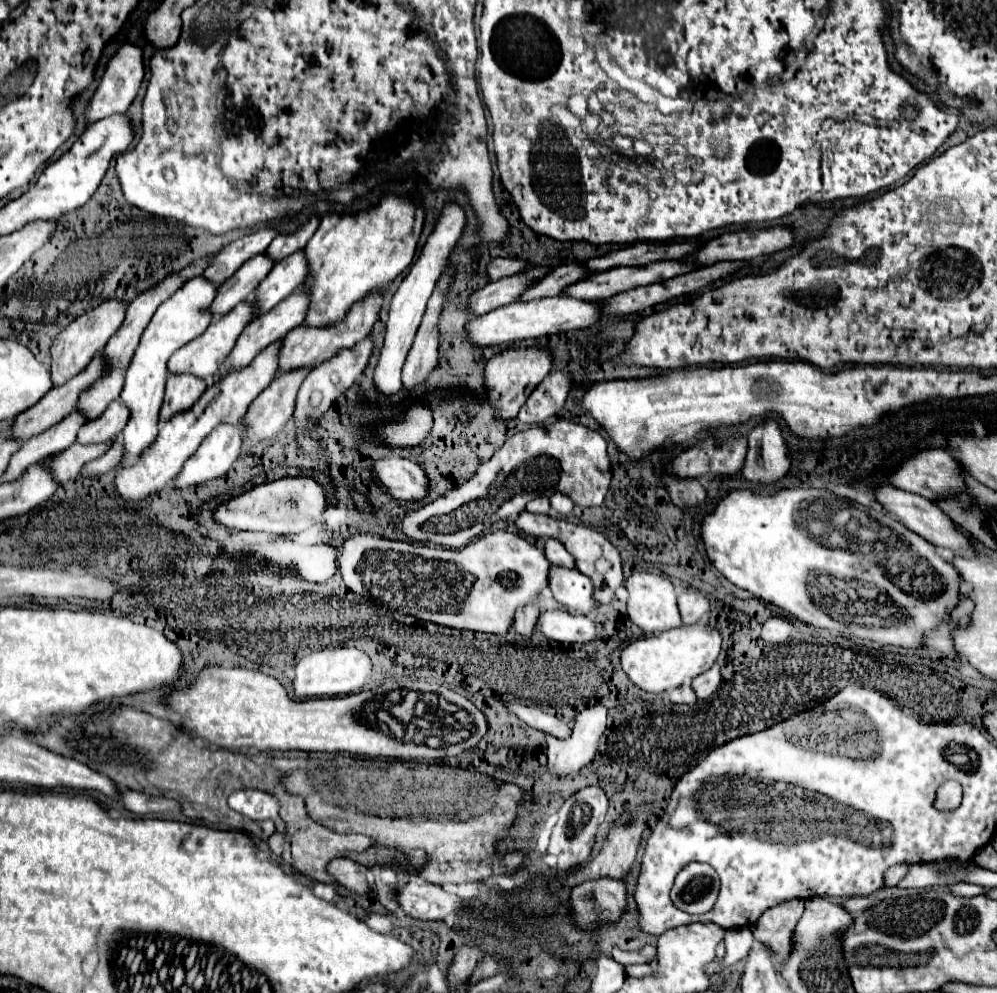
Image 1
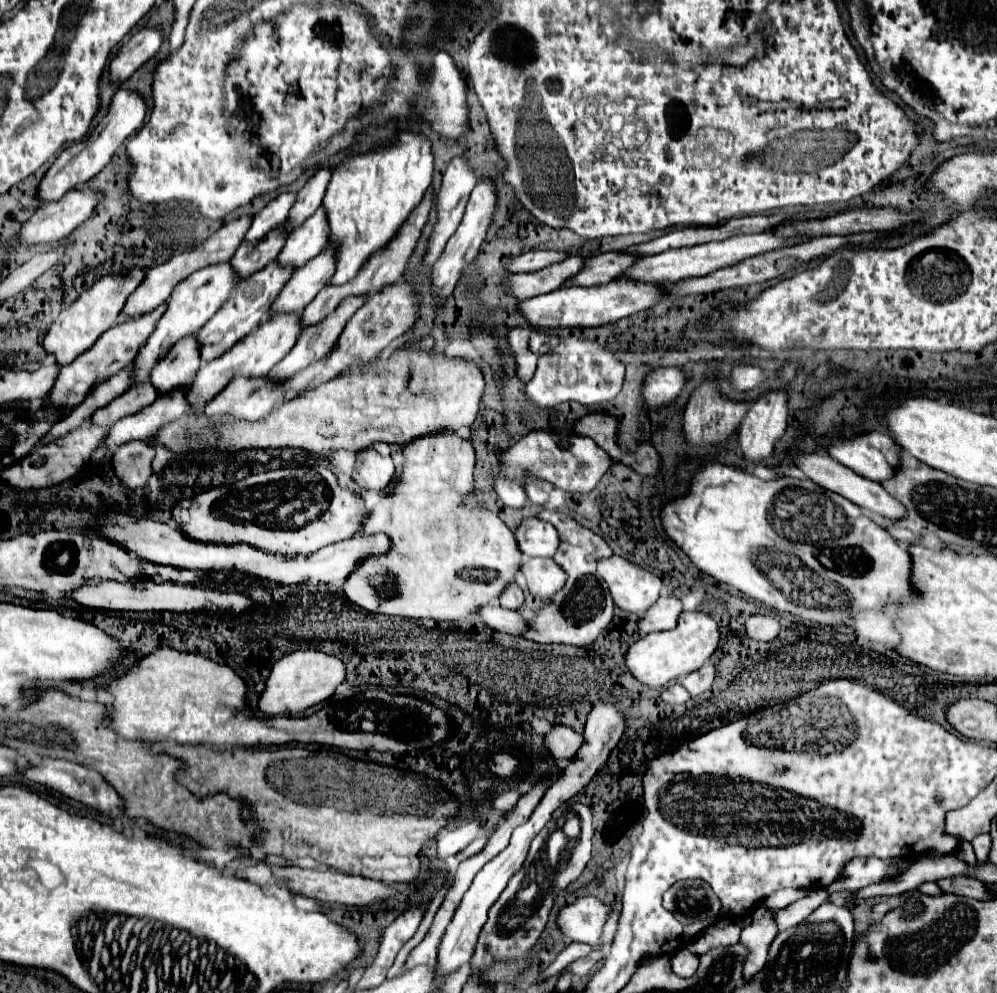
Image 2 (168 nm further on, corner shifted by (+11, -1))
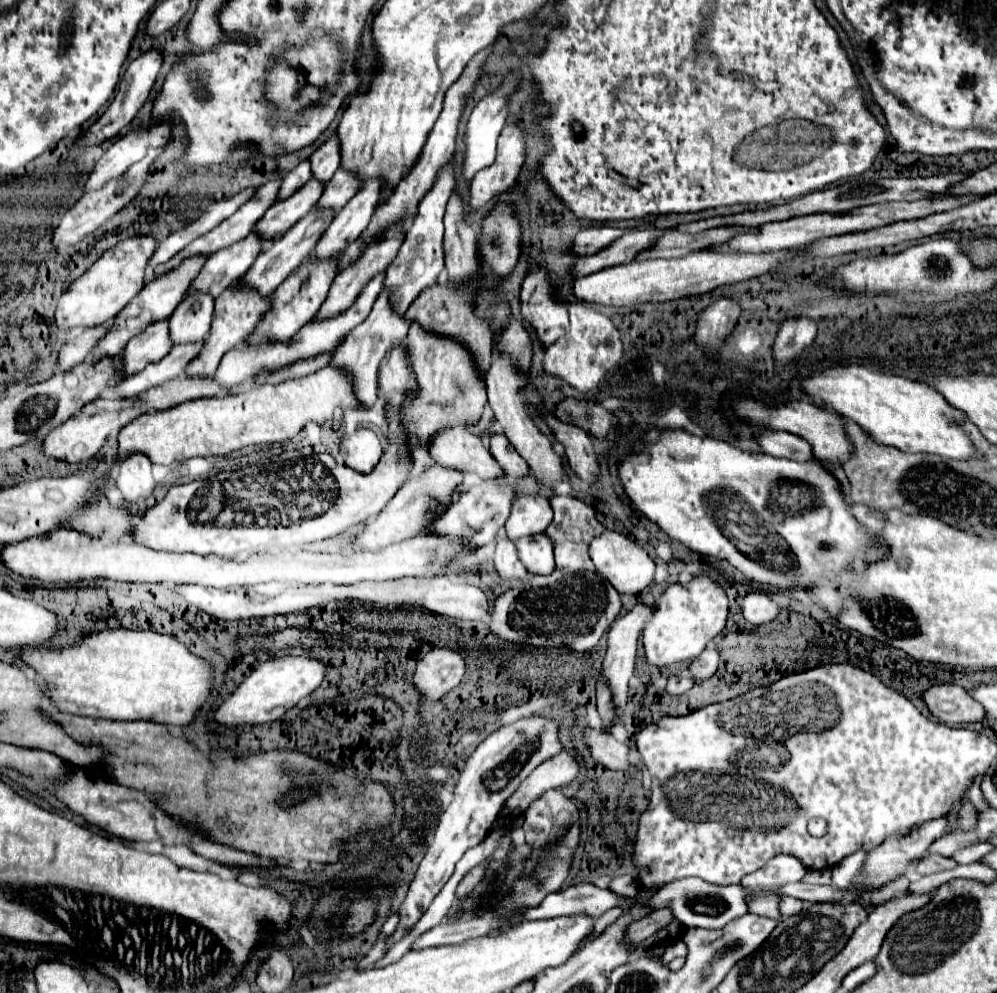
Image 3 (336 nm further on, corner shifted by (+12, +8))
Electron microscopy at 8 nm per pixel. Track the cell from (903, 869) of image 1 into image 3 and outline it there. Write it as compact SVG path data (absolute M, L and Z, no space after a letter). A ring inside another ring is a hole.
M782 897L780 905L782 905L780 913L782 913L784 917L788 917L788 915L796 915L796 913L802 909L802 901L800 901L800 899L792 899L792 897Z

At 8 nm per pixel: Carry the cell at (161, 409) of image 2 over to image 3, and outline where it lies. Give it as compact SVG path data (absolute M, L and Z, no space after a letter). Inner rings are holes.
M234 281L234 283L216 299L214 321L212 321L210 335L208 335L208 339L206 339L206 343L204 343L200 355L188 365L186 373L192 375L192 377L202 377L202 375L204 375L204 377L214 377L216 367L218 367L222 355L224 355L228 349L240 345L240 341L244 341L244 337L248 337L248 335L254 331L256 323L264 317L264 313L268 313L268 309L270 309L270 303L268 303L266 297L262 297L262 295L258 293L258 289L254 289L254 287L250 287L250 285L244 285L244 283L240 283L240 281Z

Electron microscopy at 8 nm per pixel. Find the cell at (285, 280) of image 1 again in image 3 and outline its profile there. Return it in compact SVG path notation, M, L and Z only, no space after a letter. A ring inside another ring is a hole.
M340 167L336 175L326 183L324 193L316 207L330 207L334 211L340 211L348 199L352 199L360 189L360 177L356 177L352 171Z

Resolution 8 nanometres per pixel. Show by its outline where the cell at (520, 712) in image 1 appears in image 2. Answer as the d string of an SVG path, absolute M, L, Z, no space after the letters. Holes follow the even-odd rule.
M553 724L549 728L549 732L545 734L543 744L555 760L563 760L563 758L569 760L569 758L573 758L573 754L577 754L581 742L583 742L583 736L577 734L575 730L567 728L567 726Z

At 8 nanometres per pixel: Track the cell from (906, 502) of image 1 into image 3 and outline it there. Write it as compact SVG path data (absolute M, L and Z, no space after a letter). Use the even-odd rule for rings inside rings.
M762 431L762 433L756 433L754 437L756 437L756 443L760 445L760 449L768 455L788 457L788 459L796 459L796 461L814 459L810 445L804 443L802 437L796 437L794 433L788 433L788 431Z

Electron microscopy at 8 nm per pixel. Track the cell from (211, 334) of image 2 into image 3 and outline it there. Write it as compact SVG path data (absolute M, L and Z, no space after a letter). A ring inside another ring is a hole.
M316 209L310 211L306 217L302 217L294 227L290 227L282 237L276 237L276 241L272 241L266 251L254 261L254 265L250 267L250 271L242 277L244 283L256 287L264 297L272 295L276 291L276 287L288 277L288 273L292 273L296 267L302 265L302 261L306 257L310 257L310 253L314 253L316 243L320 241L322 233L328 229L328 225L334 219L334 211L332 209Z

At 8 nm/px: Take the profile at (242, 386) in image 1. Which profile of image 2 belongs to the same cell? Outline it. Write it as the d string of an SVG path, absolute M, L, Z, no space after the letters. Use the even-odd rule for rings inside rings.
M299 316L297 318L277 318L277 322L263 322L257 332L245 336L233 350L229 350L225 356L213 360L213 362L201 362L201 370L197 372L197 378L187 390L187 400L193 408L195 414L201 414L205 404L213 400L233 378L243 376L243 378L265 378L269 370L289 354L289 350L297 342L297 334L301 332L299 326Z

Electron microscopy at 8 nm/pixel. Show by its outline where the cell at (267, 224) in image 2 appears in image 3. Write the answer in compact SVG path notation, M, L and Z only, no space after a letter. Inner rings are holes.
M302 161L298 163L282 181L282 187L280 187L280 199L286 199L290 197L292 193L296 193L306 181L312 179L312 169L310 169L310 161Z

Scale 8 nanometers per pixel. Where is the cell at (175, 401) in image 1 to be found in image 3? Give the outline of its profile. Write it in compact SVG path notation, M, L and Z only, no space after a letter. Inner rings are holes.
M190 293L186 301L182 301L176 311L170 315L170 333L174 345L202 341L212 323L214 299L210 293Z

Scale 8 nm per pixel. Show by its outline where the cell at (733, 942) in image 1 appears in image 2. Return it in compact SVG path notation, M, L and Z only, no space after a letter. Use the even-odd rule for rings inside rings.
M679 950L671 960L673 972L697 972L699 968L699 956L691 954L689 950Z

